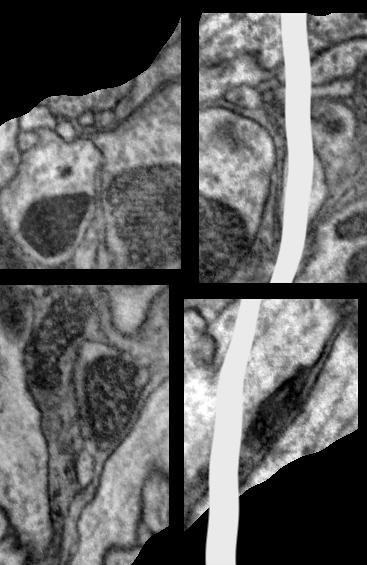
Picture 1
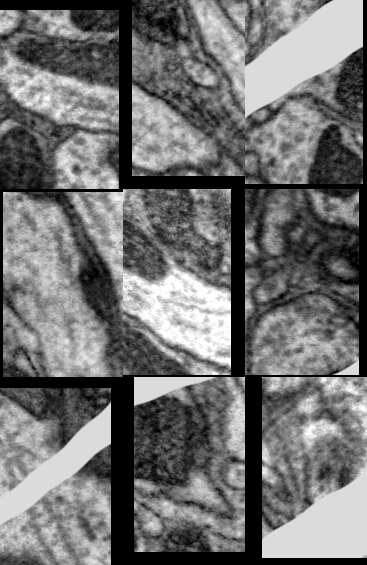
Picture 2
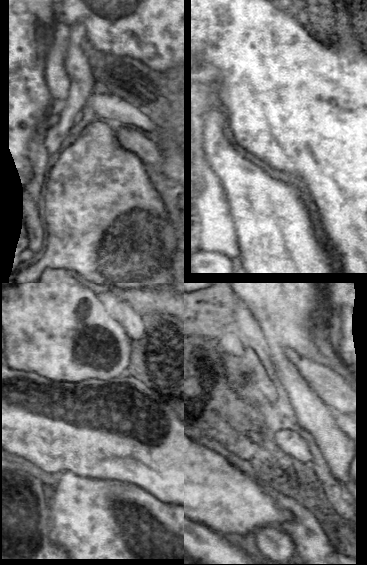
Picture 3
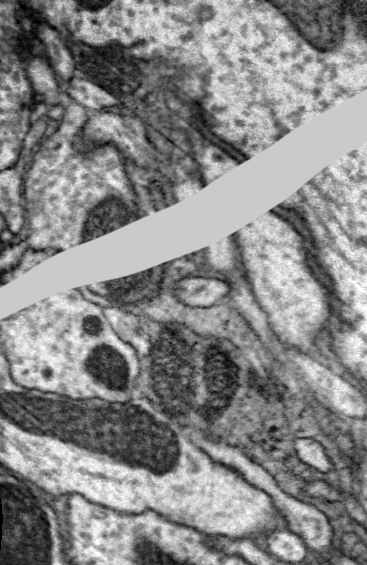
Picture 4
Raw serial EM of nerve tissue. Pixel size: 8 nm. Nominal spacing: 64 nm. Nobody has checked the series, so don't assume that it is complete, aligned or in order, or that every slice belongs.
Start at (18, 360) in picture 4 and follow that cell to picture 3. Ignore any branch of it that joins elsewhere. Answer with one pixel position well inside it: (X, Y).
(53, 326)

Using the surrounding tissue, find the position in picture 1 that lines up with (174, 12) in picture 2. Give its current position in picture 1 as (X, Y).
(117, 417)

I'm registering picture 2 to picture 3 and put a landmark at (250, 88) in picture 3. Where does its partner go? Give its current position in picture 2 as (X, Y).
(362, 440)

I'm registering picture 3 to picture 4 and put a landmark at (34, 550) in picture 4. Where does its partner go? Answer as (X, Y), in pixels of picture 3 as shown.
(26, 528)

